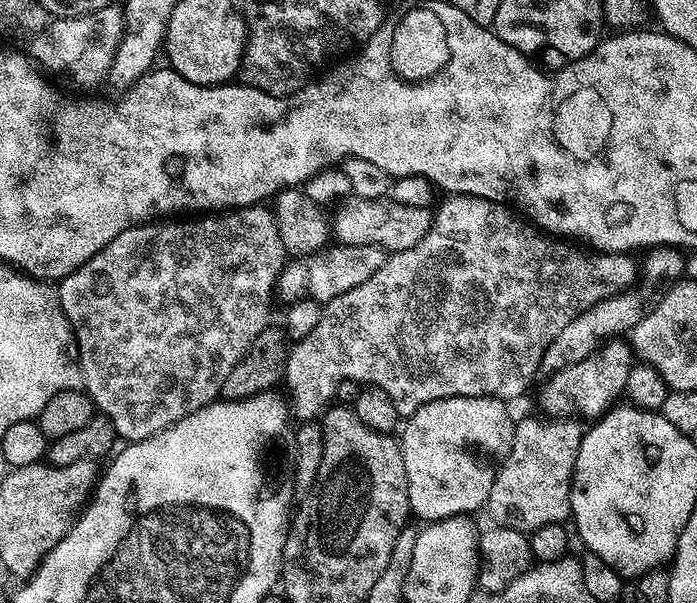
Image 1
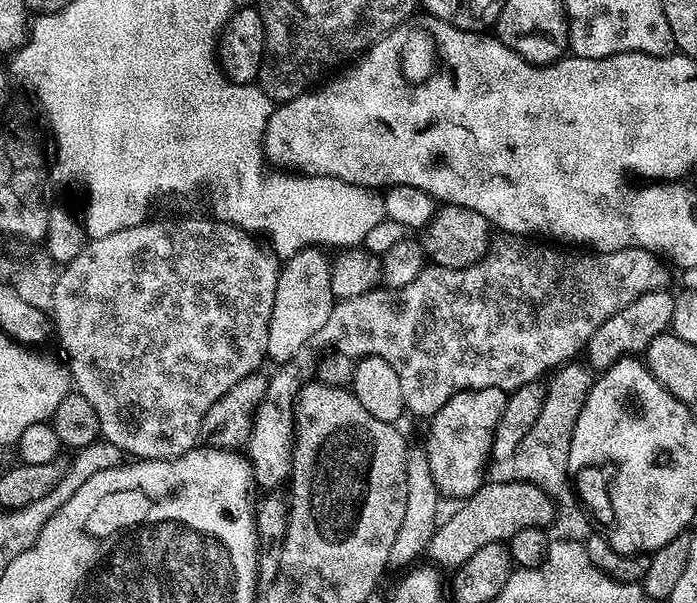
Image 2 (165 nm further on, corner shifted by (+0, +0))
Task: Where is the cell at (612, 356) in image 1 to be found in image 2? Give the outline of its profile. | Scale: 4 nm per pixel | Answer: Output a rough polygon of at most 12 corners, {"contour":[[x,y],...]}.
{"contour":[[647,292],[588,340],[603,370],[639,357],[669,331],[675,295]]}

